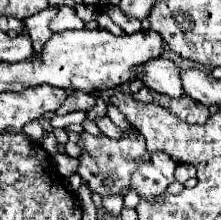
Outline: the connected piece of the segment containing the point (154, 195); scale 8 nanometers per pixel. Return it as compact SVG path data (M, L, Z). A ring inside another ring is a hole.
M132 124L130 130L122 132L120 138L108 138L106 134L92 136L88 132L80 132L76 144L82 148L82 154L78 156L78 174L88 184L88 188L102 198L120 194L122 190L134 190L142 200L158 202L158 198L166 194L166 188L176 180L176 162L166 152L148 152L144 136ZM104 178L112 178L114 186L104 188Z

